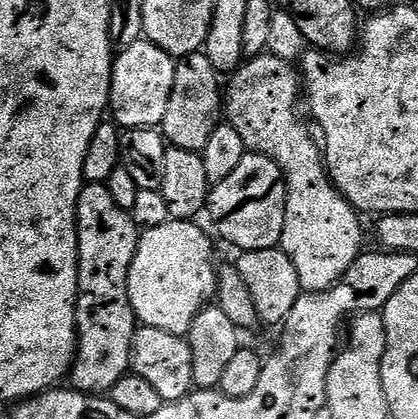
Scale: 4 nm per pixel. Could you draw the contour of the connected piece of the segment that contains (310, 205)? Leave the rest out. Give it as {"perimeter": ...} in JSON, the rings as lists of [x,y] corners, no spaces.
{"perimeter":[[[233,112],[233,119],[228,123],[232,124],[235,130],[239,130],[249,152],[260,152],[262,156],[271,158],[285,175],[287,210],[279,247],[287,254],[287,258],[291,258],[295,274],[299,274],[302,289],[305,292],[322,292],[341,281],[341,276],[361,255],[362,217],[356,208],[350,206],[344,194],[338,192],[334,186],[325,166],[322,145],[318,141],[317,144],[313,141],[313,136],[309,133],[310,125],[305,125],[301,119],[299,112]]]}

